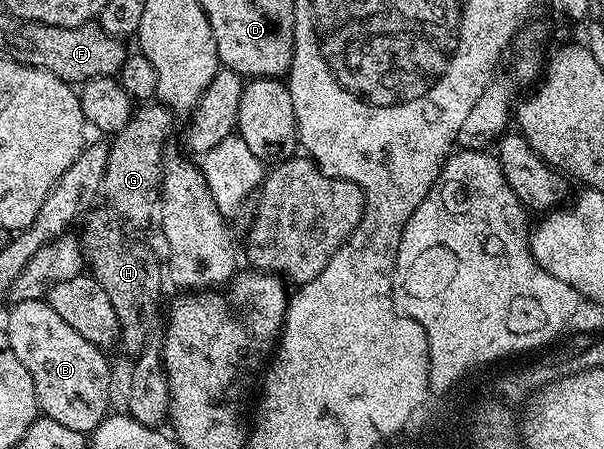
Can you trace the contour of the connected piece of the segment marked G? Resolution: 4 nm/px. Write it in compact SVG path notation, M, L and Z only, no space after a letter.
M146 102L135 107L128 126L113 133L108 147L108 166L104 174L101 195L111 204L113 215L119 221L127 220L134 228L142 228L150 219L155 219L160 204L160 177L164 155L162 147L176 123L176 117L161 102Z

